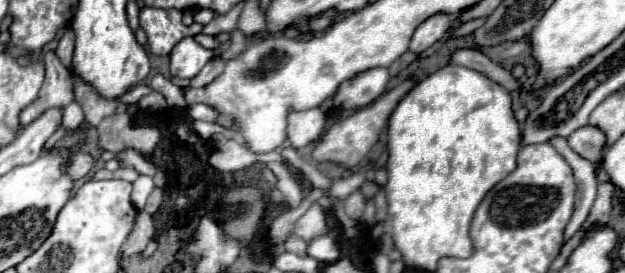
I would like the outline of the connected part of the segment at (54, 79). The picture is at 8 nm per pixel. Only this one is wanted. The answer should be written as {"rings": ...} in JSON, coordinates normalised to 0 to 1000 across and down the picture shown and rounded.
{"rings":[[[86,190],[70,198],[70,242],[74,242],[74,286],[64,322],[61,359],[42,388],[32,418],[32,476],[38,476],[61,418],[70,418],[74,403],[86,388],[109,388],[118,366],[118,300],[112,286],[109,249],[93,220]]]}

